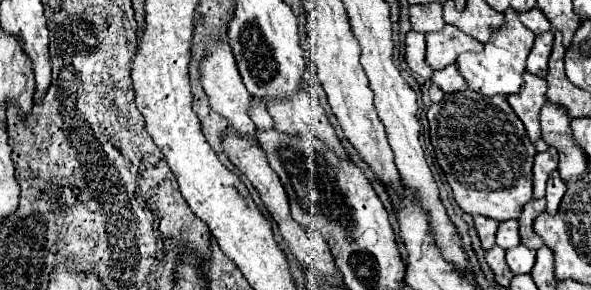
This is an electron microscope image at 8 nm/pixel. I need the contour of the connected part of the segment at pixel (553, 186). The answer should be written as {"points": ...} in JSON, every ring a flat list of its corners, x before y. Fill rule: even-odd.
{"points":[[555,170,555,172,551,172,551,176,547,180,547,194,545,194,549,214,555,214,559,210,559,202,563,198,563,194,565,194,565,184,563,184,559,172]]}

